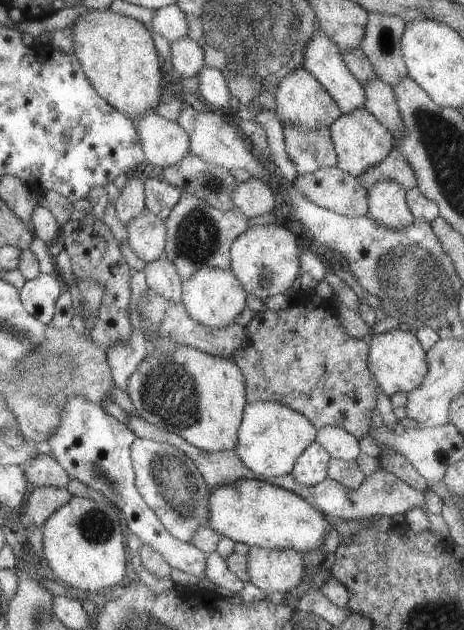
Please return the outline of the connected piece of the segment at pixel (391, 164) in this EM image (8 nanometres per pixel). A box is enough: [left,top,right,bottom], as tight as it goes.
[356,145,417,190]

